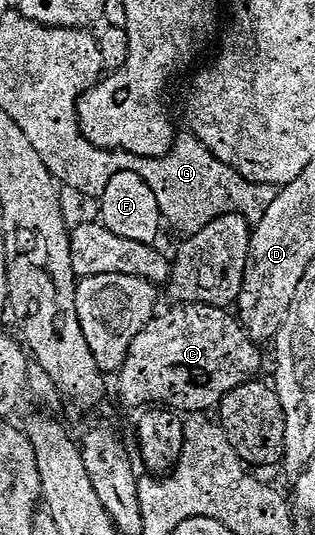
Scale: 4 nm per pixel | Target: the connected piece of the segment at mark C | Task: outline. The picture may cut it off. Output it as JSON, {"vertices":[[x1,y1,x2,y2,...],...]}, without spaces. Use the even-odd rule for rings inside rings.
{"vertices":[[180,304,171,307,171,312,155,315,151,320,150,325,144,330,140,330,140,334,136,334,136,338,132,342,132,346,126,355,126,361,122,363,121,368,116,373,118,379,118,392,122,395,122,400,126,404,131,404,132,407,141,409,143,406,161,406,163,409,171,409,179,414,189,414,191,412,209,413,210,408,217,409,224,397,232,390,236,390,242,384,251,383,255,379,254,376,262,368,262,352,256,341,251,338,246,329,227,309,213,308,212,306,204,306,203,304]]}

